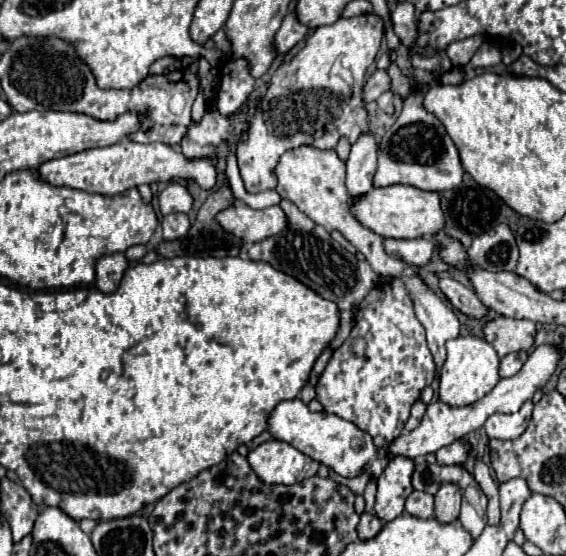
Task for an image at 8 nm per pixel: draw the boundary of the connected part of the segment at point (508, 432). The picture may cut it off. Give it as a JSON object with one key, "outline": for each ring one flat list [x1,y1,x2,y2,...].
{"outline":[[526,401,518,413,510,413,510,415,496,413,496,415,488,417,488,421,484,423,486,435,490,439,516,439,516,437,520,437,530,423,532,409,534,409,532,401]]}

